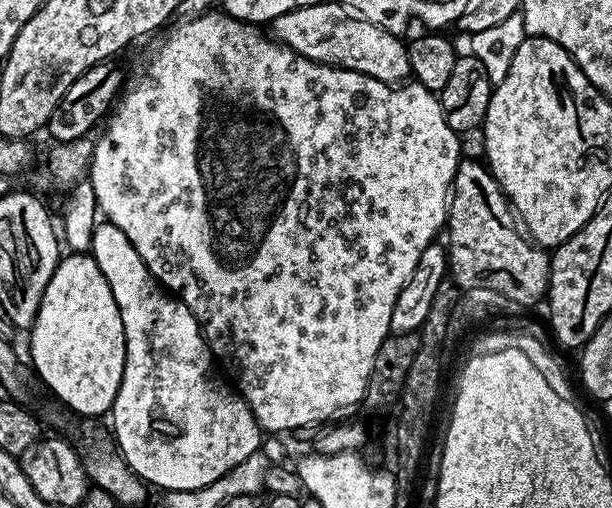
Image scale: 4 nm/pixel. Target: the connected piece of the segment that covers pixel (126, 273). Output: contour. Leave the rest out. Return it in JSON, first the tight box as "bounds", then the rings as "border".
{"bounds":[91,222,263,492],"border":[[[108,222],[98,223],[93,230],[91,254],[95,262],[99,262],[99,270],[103,270],[103,278],[107,278],[107,286],[111,286],[111,294],[115,294],[115,302],[123,318],[125,365],[111,417],[112,439],[129,464],[129,469],[154,489],[190,492],[207,487],[215,482],[215,478],[223,478],[227,470],[239,466],[239,462],[258,455],[260,448],[257,447],[261,444],[263,430],[253,417],[245,397],[230,387],[224,375],[213,377],[215,357],[195,314],[191,314],[185,303],[172,292],[158,284],[119,226]]]}

